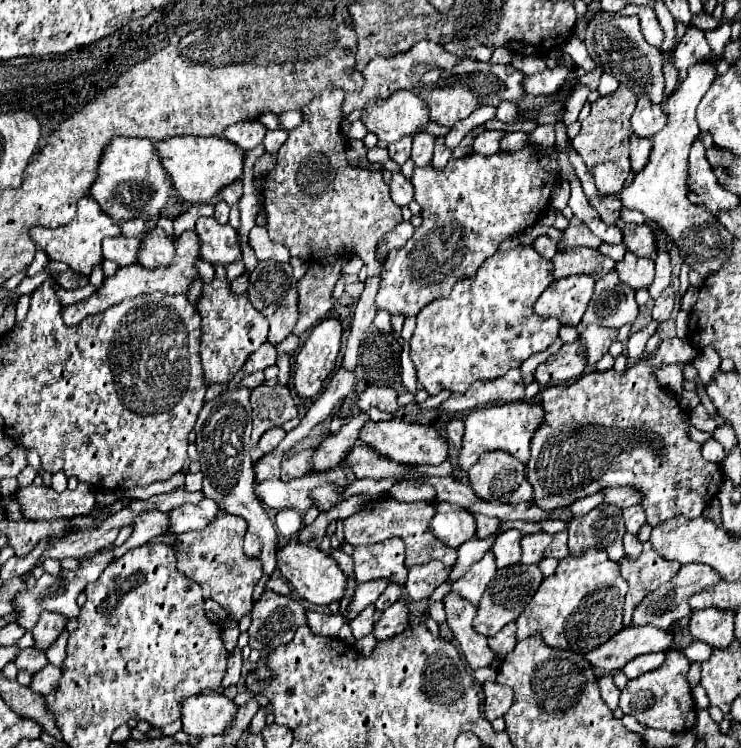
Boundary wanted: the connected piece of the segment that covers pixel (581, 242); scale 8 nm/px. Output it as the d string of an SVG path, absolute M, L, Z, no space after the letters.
M571 220L571 224L565 228L565 238L559 244L559 250L563 248L577 248L577 246L587 246L587 248L599 248L601 238L597 238L581 220Z

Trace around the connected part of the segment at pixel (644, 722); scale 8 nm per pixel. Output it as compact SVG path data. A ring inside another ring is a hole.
M667 652L665 664L657 670L641 674L639 678L629 680L621 690L621 710L623 714L633 716L641 726L669 730L669 732L689 732L695 724L695 702L691 696L691 686L687 682L689 660L679 652Z

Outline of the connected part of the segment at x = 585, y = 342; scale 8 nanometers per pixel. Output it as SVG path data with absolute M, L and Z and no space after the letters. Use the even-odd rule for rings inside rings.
M587 326L579 332L579 342L581 342L581 350L585 354L585 372L595 370L595 364L607 354L607 348L619 340L627 340L629 338L629 326L623 326L619 330L613 328L605 328L605 326Z

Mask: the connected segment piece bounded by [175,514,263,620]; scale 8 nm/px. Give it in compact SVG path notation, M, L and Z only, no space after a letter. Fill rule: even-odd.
M221 514L203 530L185 532L179 536L175 544L177 568L197 582L203 590L203 598L211 598L219 602L233 620L241 620L253 608L253 588L263 576L263 568L255 558L247 558L243 554L243 534L247 530L247 522L235 514Z

